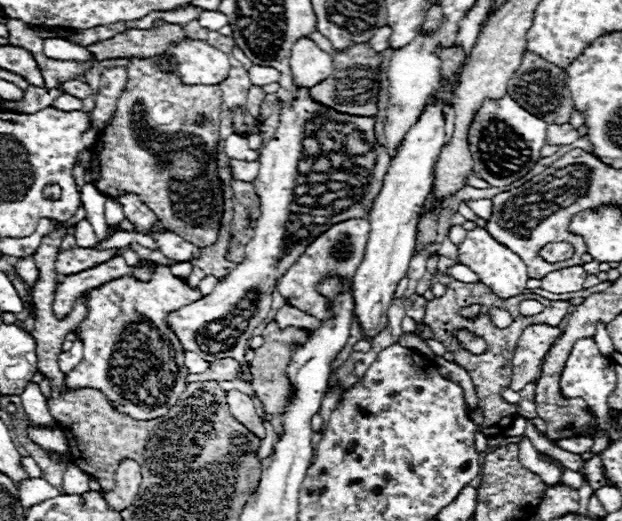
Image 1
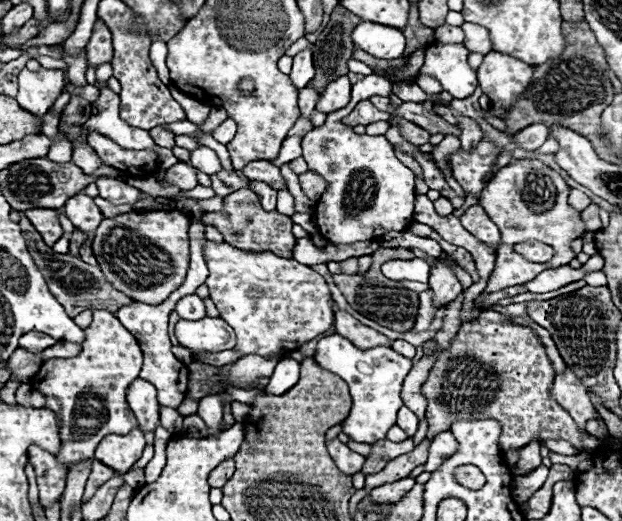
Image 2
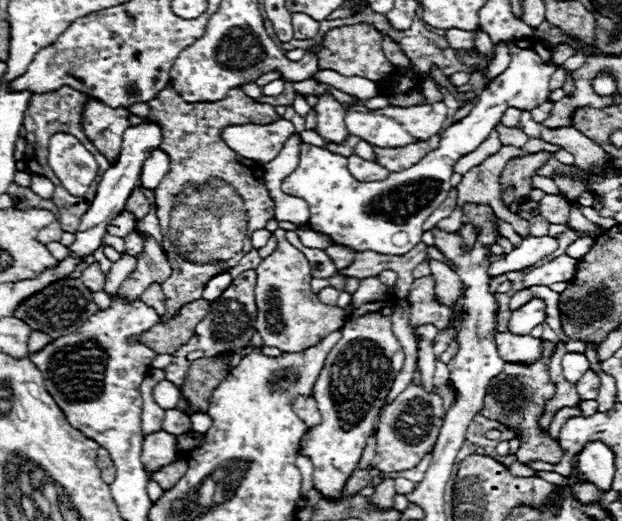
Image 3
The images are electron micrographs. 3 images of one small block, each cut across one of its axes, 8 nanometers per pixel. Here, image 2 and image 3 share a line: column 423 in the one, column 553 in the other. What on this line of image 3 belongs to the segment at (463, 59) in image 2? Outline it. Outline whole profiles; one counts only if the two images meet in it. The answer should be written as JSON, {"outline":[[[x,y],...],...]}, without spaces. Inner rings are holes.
{"outline":[[[508,40],[506,44],[510,50],[508,68],[490,86],[486,86],[486,90],[480,92],[478,104],[472,108],[472,112],[466,118],[452,124],[446,132],[440,134],[440,146],[436,150],[432,150],[432,154],[426,154],[420,162],[416,162],[416,166],[410,166],[408,170],[390,172],[386,180],[360,182],[350,174],[344,156],[338,156],[338,154],[328,152],[326,148],[302,142],[300,144],[300,164],[292,174],[288,174],[282,180],[282,192],[304,198],[308,202],[310,228],[314,232],[328,236],[334,244],[348,246],[354,252],[364,252],[364,250],[372,250],[372,252],[380,252],[380,254],[406,254],[406,252],[410,252],[422,240],[422,224],[444,202],[448,190],[452,188],[450,176],[454,174],[452,166],[456,164],[456,160],[460,156],[476,150],[488,138],[490,130],[494,130],[494,126],[500,122],[504,110],[516,106],[518,110],[530,112],[538,104],[546,102],[546,96],[550,92],[548,82],[550,82],[552,74],[556,72],[556,66],[550,64],[550,48],[546,48],[544,44],[540,44],[536,40]]]}

